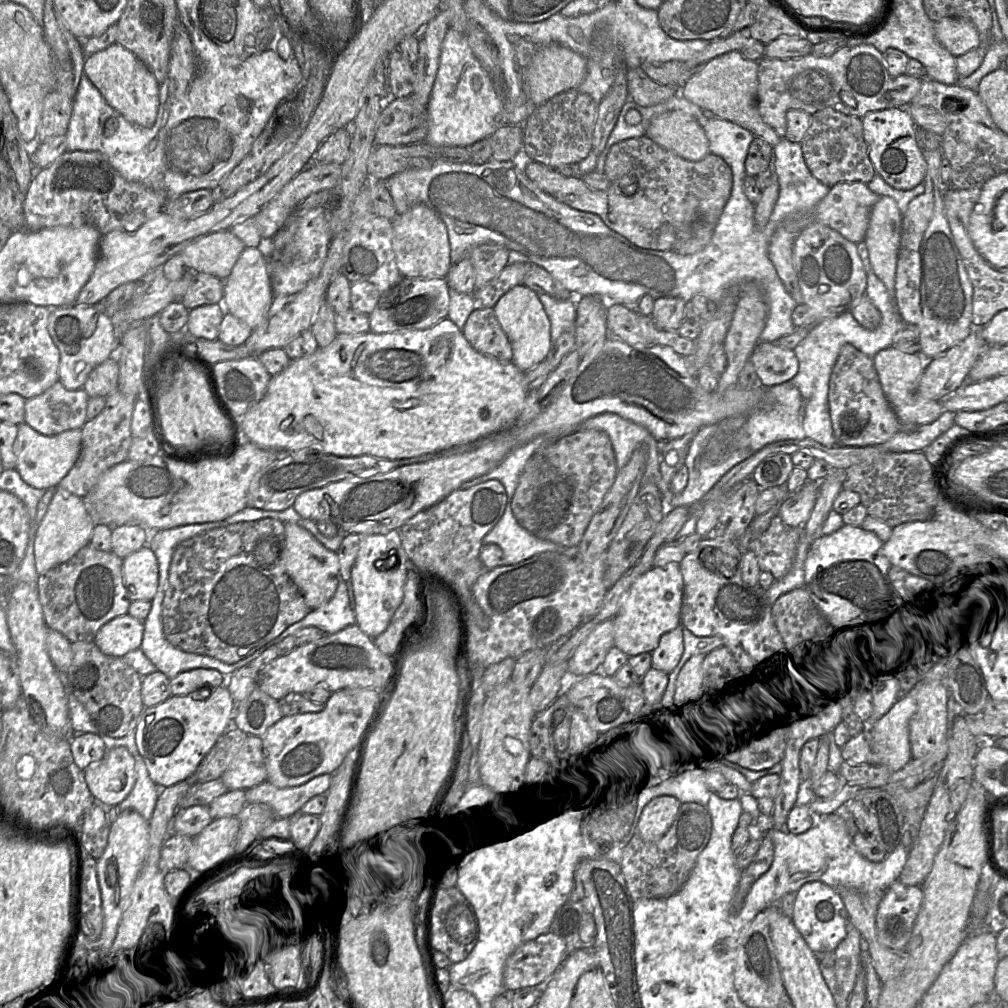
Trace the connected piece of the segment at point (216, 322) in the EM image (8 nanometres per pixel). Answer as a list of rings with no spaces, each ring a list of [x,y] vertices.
[[[210,304],[189,310],[186,330],[194,337],[215,340],[223,319],[223,313],[218,304]]]

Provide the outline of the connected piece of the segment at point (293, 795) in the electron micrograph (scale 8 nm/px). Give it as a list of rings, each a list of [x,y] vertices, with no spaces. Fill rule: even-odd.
[[[322,774],[306,783],[279,788],[268,781],[245,789],[247,803],[265,803],[279,818],[293,817],[300,813],[302,806],[312,797],[325,794],[330,788],[332,774]]]

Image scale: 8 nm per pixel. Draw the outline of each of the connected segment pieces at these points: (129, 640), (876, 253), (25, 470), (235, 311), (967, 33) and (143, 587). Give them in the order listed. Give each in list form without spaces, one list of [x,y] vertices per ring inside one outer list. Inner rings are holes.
[[[127,613],[103,625],[93,641],[104,654],[122,658],[141,647],[143,635],[144,621]]]
[[[880,196],[874,204],[864,242],[872,271],[895,297],[895,277],[902,233],[902,213],[896,201]]]
[[[27,423],[18,426],[14,443],[16,471],[28,485],[37,489],[53,489],[76,463],[81,450],[81,429],[72,429],[46,436],[32,429]]]
[[[246,247],[236,261],[230,275],[224,280],[223,299],[228,313],[232,314],[251,329],[263,321],[273,300],[268,260],[259,247]]]
[[[944,17],[934,23],[937,40],[955,57],[979,46],[983,38],[974,24],[961,17]]]
[[[145,545],[123,559],[124,584],[133,601],[151,601],[159,585],[159,565],[153,550]]]

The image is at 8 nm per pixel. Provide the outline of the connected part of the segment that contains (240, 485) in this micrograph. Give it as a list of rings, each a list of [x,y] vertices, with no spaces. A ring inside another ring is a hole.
[[[243,440],[242,444],[240,445],[236,453],[232,457],[223,460],[203,460],[197,464],[187,464],[187,463],[182,463],[182,462],[168,459],[164,457],[160,452],[159,454],[154,455],[142,461],[125,460],[115,466],[112,466],[107,471],[105,471],[99,478],[94,488],[82,499],[84,503],[88,505],[90,511],[89,515],[93,519],[95,524],[103,523],[109,525],[110,527],[118,527],[128,523],[136,523],[138,525],[145,527],[149,531],[159,531],[159,530],[171,529],[187,524],[214,522],[232,516],[235,513],[247,507],[248,490],[254,476],[260,470],[262,470],[263,468],[270,465],[272,462],[277,460],[280,452],[292,452],[292,451],[265,449],[255,445],[251,441]]]

